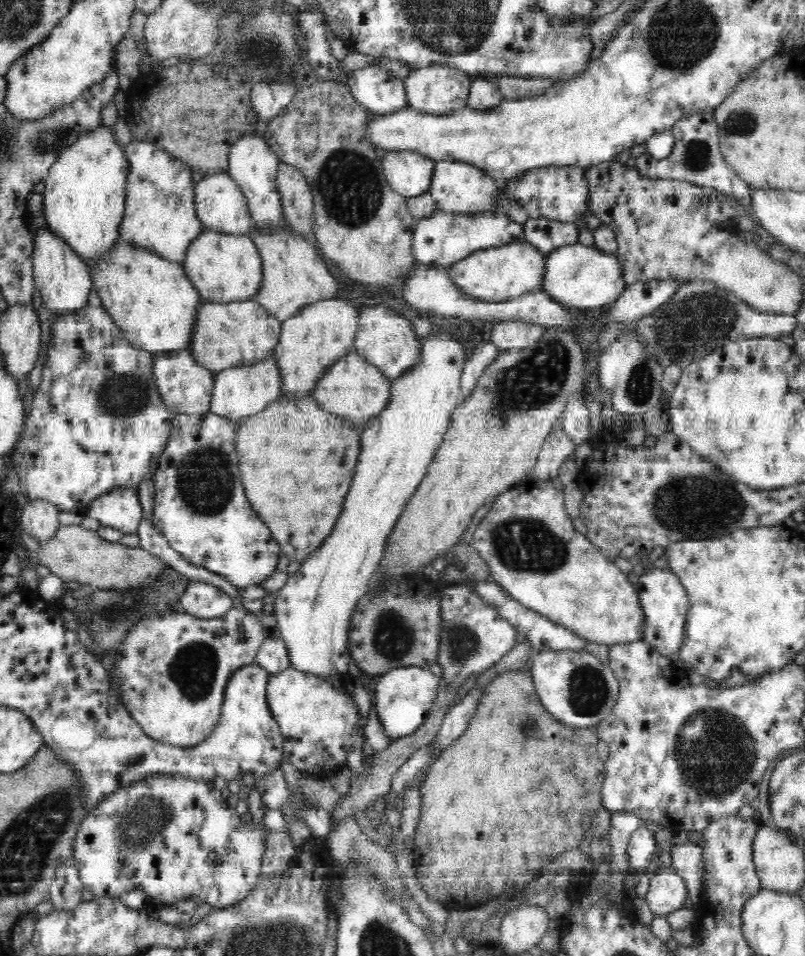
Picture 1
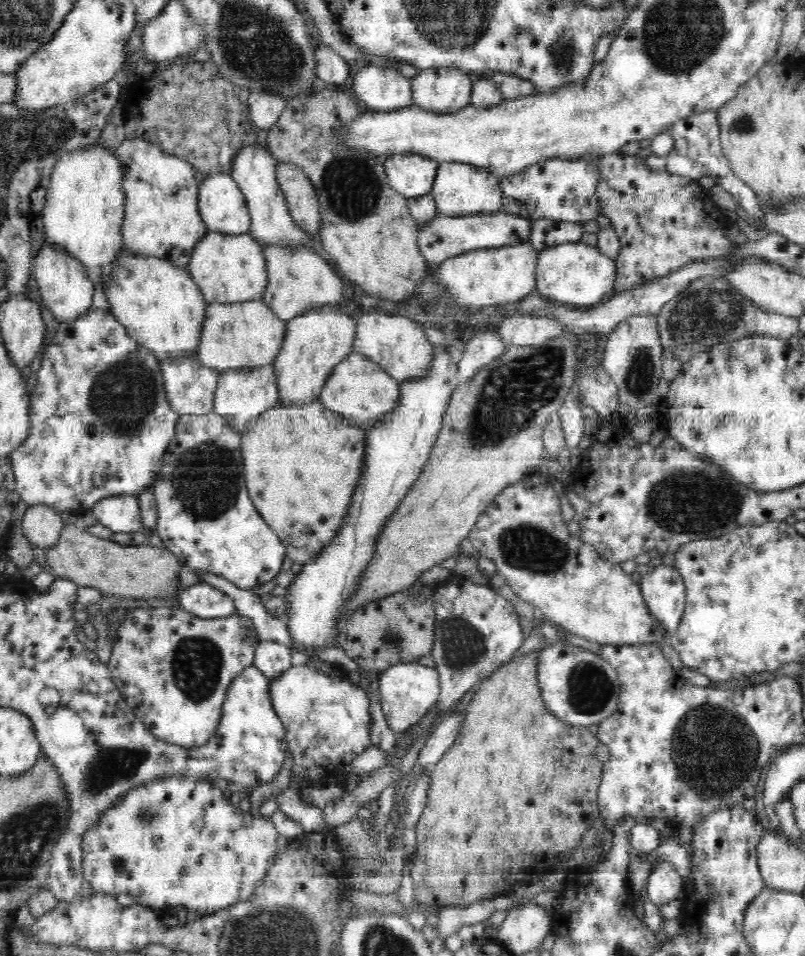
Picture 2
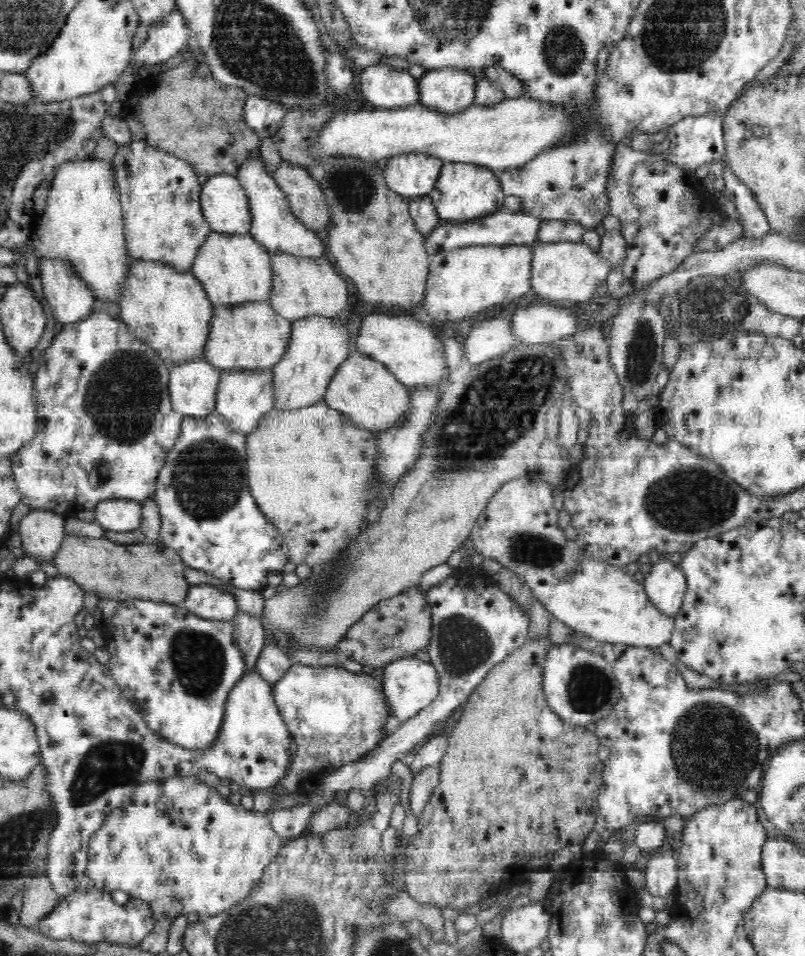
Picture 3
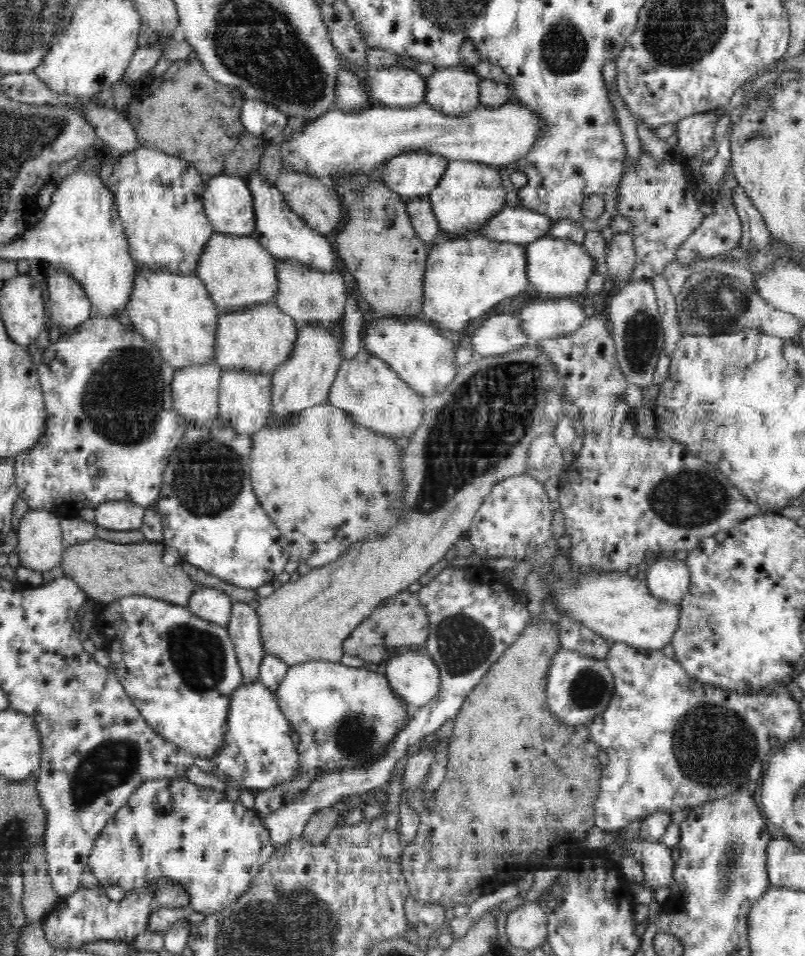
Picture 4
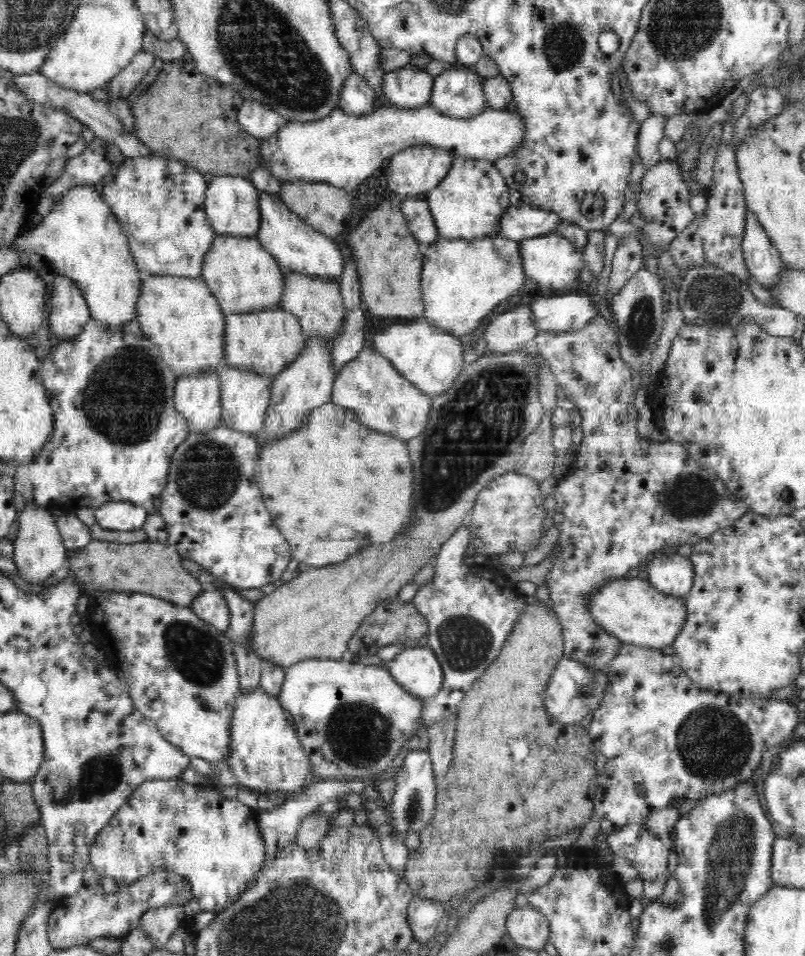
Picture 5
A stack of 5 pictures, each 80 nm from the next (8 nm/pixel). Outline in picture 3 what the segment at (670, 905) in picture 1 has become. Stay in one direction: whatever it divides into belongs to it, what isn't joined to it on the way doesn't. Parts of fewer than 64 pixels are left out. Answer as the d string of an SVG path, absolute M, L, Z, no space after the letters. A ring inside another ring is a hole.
M662 847L651 849L651 859L645 867L646 890L652 896L672 895L678 882L678 863L672 857L672 849L663 851Z

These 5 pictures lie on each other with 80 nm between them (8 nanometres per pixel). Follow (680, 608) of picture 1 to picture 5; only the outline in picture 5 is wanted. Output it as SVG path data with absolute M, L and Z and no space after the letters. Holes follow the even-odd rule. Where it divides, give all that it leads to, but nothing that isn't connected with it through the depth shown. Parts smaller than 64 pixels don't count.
M678 553L669 557L664 554L660 558L651 558L651 562L645 565L647 581L658 592L668 596L685 596L693 585L693 564Z

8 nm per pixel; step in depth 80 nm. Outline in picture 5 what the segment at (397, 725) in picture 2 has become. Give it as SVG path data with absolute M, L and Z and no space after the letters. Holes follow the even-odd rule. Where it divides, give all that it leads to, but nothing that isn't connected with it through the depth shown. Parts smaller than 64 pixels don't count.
M411 643L384 666L389 669L390 675L394 677L394 681L398 682L398 685L402 686L402 689L414 694L414 697L422 698L422 701L434 697L445 680L441 661L437 659L433 649L428 648L427 645L422 647L417 643Z

